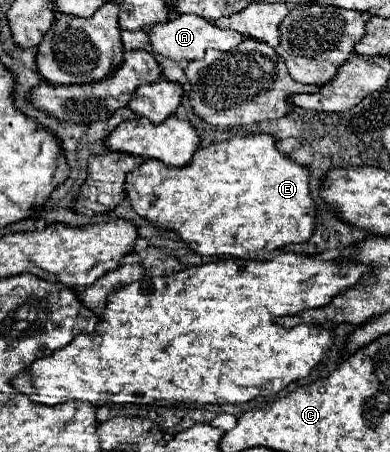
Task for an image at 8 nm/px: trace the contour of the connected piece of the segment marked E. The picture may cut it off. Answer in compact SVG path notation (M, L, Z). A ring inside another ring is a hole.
M235 135L227 141L201 147L185 167L167 167L157 159L145 159L145 163L127 173L125 195L137 215L151 221L157 229L179 233L189 249L203 257L245 259L263 255L291 243L305 243L315 229L309 173L305 167L279 153L271 135Z

